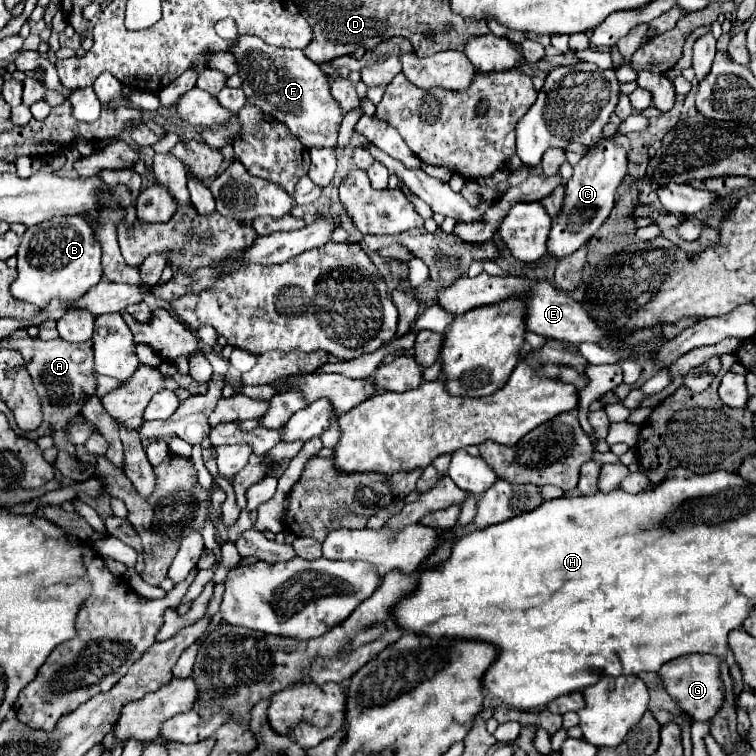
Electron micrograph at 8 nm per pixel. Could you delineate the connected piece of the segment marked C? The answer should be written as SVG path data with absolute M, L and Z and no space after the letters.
M617 132L609 138L601 138L573 168L573 176L565 186L561 212L553 220L553 228L549 234L549 254L557 258L567 256L575 252L579 246L583 246L601 228L601 224L607 220L615 204L615 192L623 184L623 178L627 176L629 150L631 150L629 136Z

